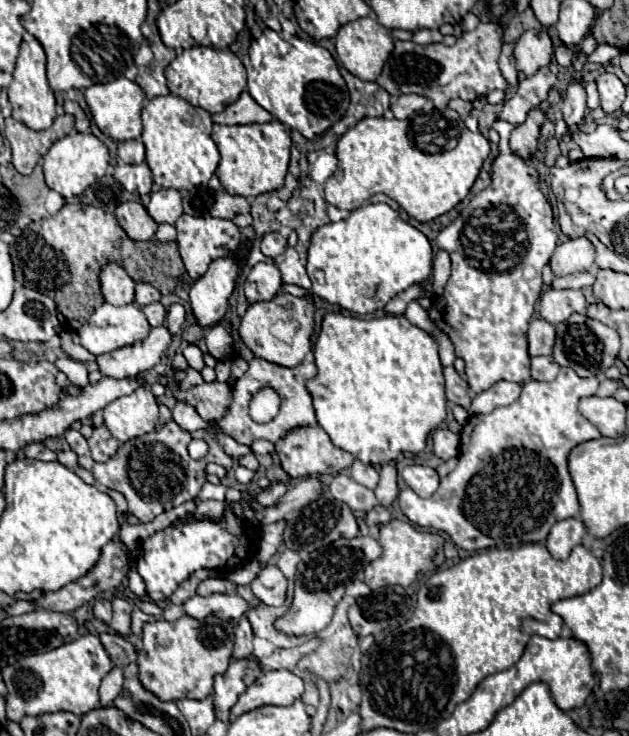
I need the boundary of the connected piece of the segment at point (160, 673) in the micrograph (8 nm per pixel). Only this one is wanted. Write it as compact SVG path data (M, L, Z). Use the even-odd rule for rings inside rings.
M188 615L176 621L152 621L144 625L142 651L138 653L138 679L162 701L206 699L212 693L212 677L224 673L234 647L234 627L218 617L204 621Z

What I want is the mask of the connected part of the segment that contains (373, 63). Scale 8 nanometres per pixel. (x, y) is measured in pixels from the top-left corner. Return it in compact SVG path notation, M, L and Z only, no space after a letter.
M374 15L356 19L346 23L344 27L340 27L338 35L336 35L336 53L342 61L342 65L356 75L358 79L364 81L376 81L376 77L382 73L382 67L386 63L386 59L392 53L392 37L388 35L386 27L380 27L380 23L374 19Z

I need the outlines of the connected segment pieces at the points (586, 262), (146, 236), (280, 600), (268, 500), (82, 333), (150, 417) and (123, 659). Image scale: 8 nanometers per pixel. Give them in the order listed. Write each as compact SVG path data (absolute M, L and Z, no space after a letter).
M586 237L570 239L556 247L550 259L550 267L556 277L578 271L590 271L594 265L594 253L594 245Z
M136 201L120 203L114 209L114 215L130 239L134 239L134 241L154 239L158 225L152 221L152 217L148 215L148 211L144 209L142 203L136 203Z
M274 563L264 565L260 575L250 585L252 593L262 603L272 605L272 607L284 605L284 601L286 601L286 587L288 587L288 579L284 577L284 573Z
M272 483L268 489L264 489L264 491L260 491L258 495L256 495L256 501L260 503L260 505L264 505L264 507L270 507L270 505L274 505L284 493L286 493L286 485L284 483Z
M104 303L102 307L98 307L94 311L94 315L88 319L88 323L84 323L76 333L74 339L76 343L80 343L82 347L86 347L92 355L102 355L102 353L110 353L116 351L120 347L132 345L136 341L142 341L144 337L148 337L150 333L150 323L146 319L146 315L142 313L140 307L136 305L122 305L122 307L114 307L110 303Z
M140 387L126 397L104 407L104 423L118 441L128 441L150 433L158 425L158 401L148 387Z
M102 633L100 641L104 645L104 649L108 651L110 659L114 665L118 667L126 667L130 661L136 661L136 651L134 647L122 637L122 635L114 635L114 633Z

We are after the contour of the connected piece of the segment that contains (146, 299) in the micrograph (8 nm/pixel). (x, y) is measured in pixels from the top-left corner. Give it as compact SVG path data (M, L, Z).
M138 283L136 285L136 303L138 305L148 305L154 301L160 301L160 291L148 283Z

